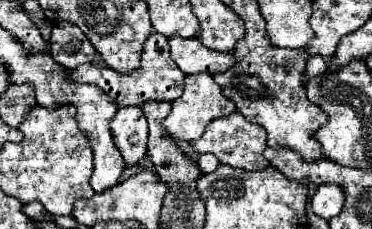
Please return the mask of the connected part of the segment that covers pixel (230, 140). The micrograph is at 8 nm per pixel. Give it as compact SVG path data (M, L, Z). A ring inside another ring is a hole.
M234 111L232 115L228 115L224 119L214 119L206 127L204 135L190 145L196 153L212 153L220 159L220 163L226 163L232 167L240 167L240 169L248 169L248 171L264 171L266 167L270 167L262 155L262 151L266 149L264 129L260 129L256 123L246 121L238 111Z

